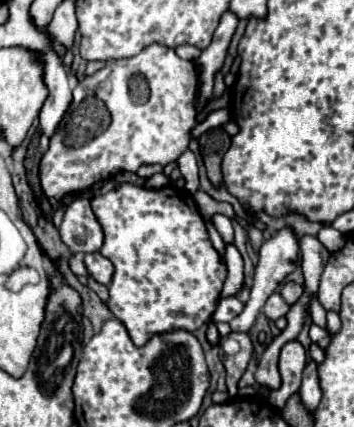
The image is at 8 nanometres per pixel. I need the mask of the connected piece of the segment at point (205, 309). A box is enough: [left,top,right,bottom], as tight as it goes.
[93,185,227,347]

